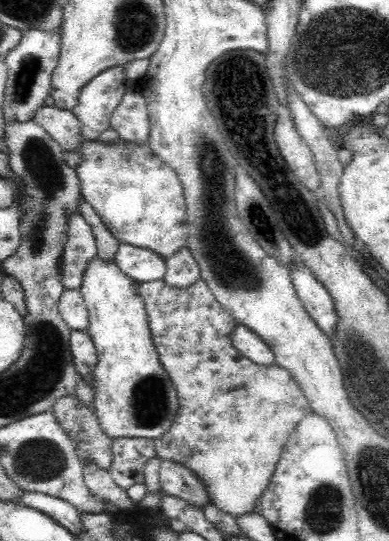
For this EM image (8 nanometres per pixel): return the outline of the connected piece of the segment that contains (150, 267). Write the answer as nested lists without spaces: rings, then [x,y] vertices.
[[[122,242],[115,252],[115,263],[124,275],[138,283],[162,280],[167,272],[166,260],[162,255]]]

